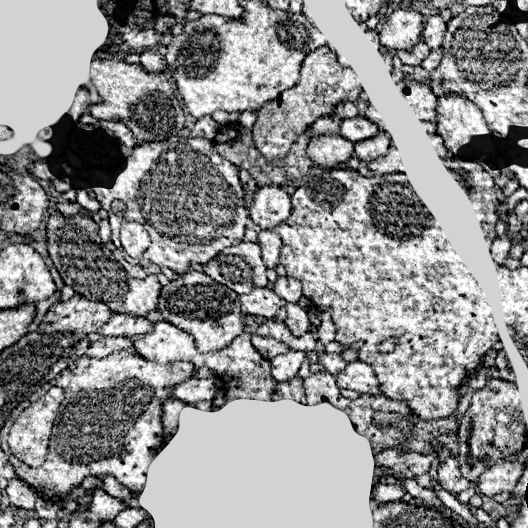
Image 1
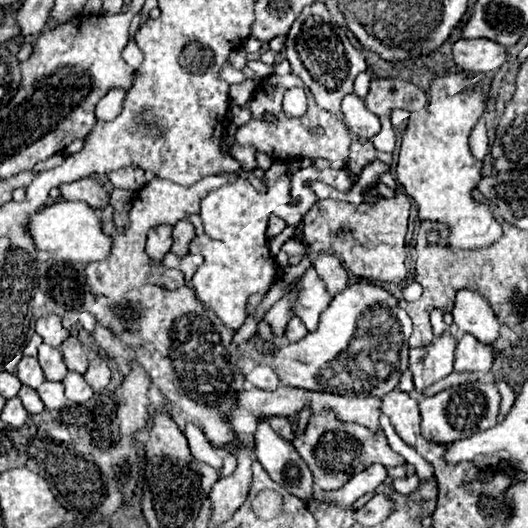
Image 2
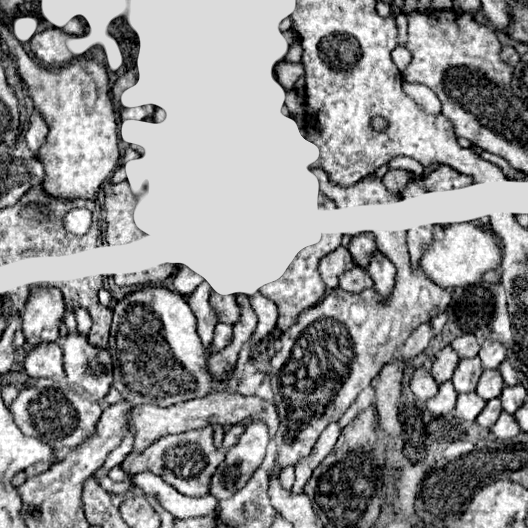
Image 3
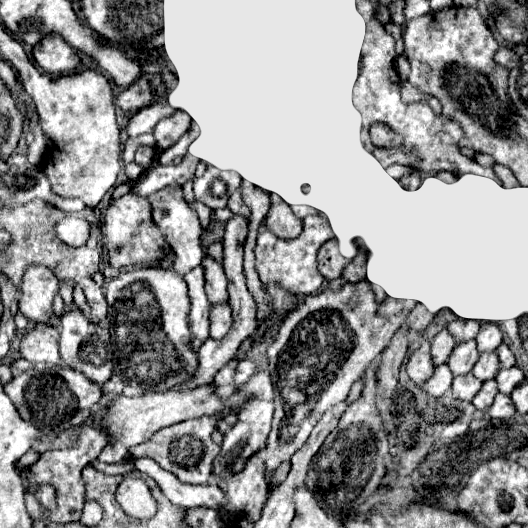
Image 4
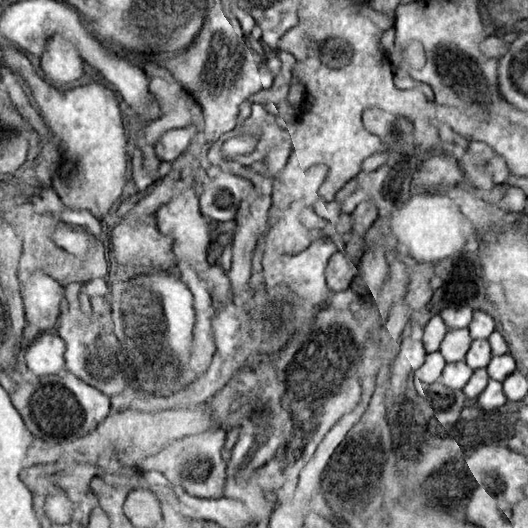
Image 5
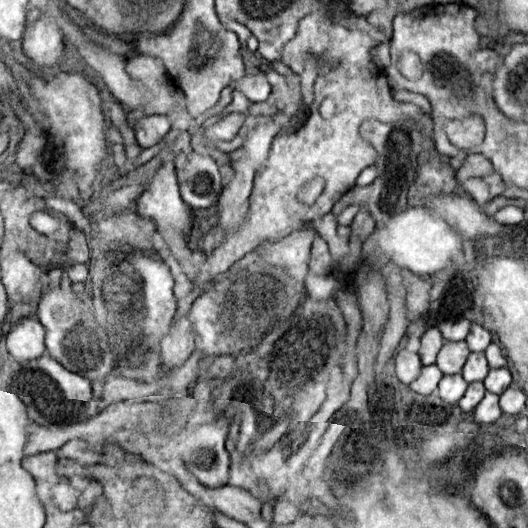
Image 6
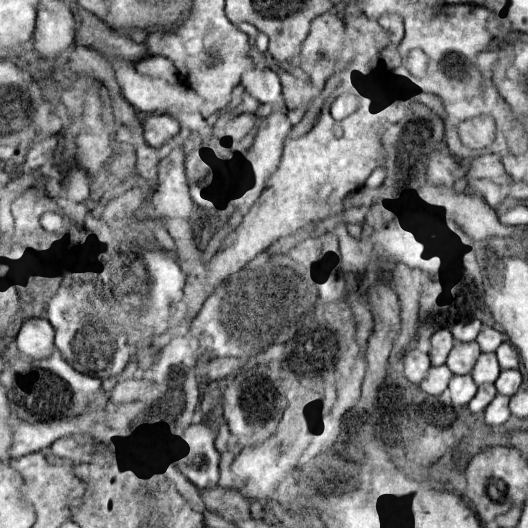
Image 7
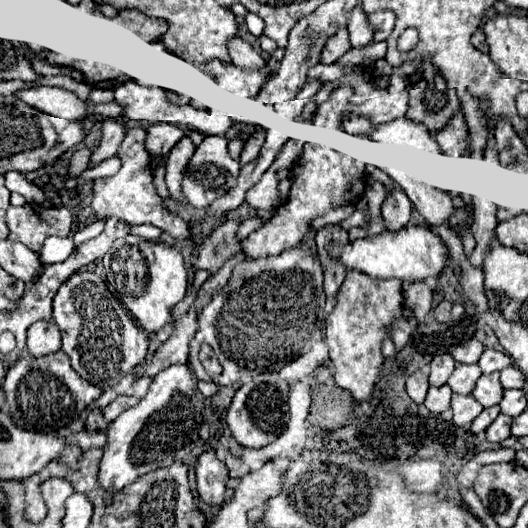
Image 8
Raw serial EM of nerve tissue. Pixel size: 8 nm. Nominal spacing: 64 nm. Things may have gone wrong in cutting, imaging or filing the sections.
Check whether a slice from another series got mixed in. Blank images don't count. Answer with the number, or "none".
1

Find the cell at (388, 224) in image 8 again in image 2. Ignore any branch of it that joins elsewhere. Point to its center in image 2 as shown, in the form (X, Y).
(182, 233)

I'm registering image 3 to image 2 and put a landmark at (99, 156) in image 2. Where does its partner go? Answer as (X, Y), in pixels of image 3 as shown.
(436, 152)

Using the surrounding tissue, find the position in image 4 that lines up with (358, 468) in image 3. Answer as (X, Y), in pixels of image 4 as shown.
(355, 453)

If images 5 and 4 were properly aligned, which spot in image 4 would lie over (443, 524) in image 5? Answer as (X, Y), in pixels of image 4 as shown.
(436, 511)

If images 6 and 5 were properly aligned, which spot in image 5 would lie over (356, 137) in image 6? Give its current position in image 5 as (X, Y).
(360, 125)

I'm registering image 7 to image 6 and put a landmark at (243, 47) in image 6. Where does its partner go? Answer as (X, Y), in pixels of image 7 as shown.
(254, 48)

